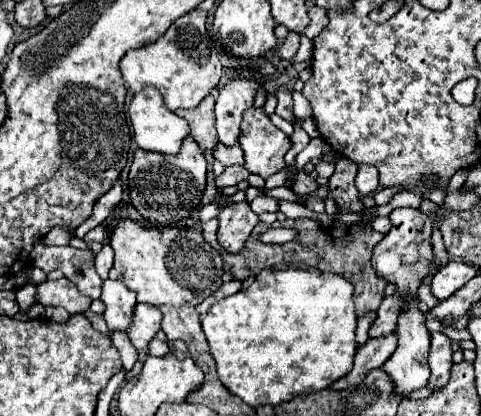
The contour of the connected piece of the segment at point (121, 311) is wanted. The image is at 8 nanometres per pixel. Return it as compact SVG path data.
M106 279L102 283L102 301L106 305L104 319L110 331L126 331L128 321L132 321L132 309L138 303L136 293L132 293L122 279Z

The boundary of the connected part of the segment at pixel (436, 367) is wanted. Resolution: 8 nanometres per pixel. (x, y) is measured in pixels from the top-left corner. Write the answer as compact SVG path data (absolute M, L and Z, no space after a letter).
M432 333L428 365L430 365L430 379L426 387L432 391L438 391L448 383L450 367L452 367L450 339L444 333Z

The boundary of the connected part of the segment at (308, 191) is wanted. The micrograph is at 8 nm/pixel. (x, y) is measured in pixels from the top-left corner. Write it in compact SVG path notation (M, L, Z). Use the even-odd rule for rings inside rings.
M300 169L298 171L298 175L294 177L294 183L292 183L292 191L296 193L296 195L312 195L314 191L318 191L318 183L314 181L314 177L310 175L310 173L306 173L304 169Z

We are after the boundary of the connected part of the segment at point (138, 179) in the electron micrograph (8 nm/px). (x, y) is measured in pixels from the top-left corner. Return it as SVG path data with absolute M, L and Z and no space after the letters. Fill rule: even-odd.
M192 137L184 139L180 153L164 157L164 153L152 153L136 149L134 161L128 173L132 205L154 225L172 225L192 215L198 209L206 187L206 157Z

